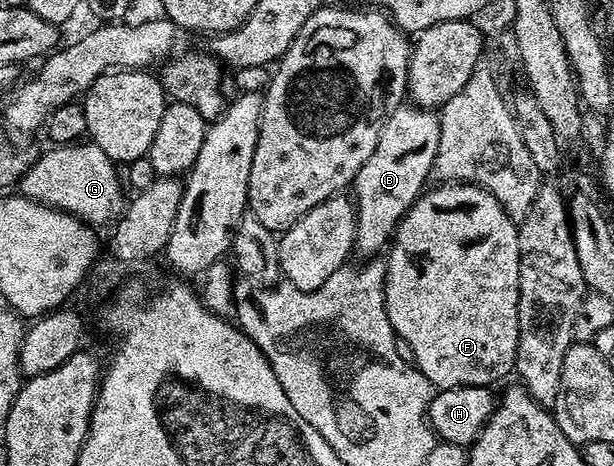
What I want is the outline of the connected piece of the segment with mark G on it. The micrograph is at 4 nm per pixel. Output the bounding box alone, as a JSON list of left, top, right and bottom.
[19,141,125,227]

